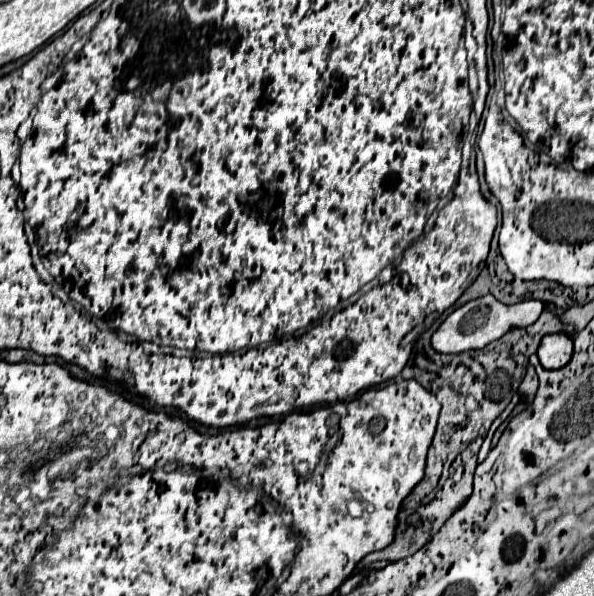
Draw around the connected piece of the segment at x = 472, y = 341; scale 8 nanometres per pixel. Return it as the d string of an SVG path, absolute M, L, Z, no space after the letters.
M486 295L486 297L480 297L480 299L468 301L466 305L452 311L442 321L442 325L434 331L430 345L432 345L434 351L444 353L444 355L456 355L456 353L470 351L470 349L482 349L488 343L498 341L500 337L504 337L512 329L522 329L522 327L532 325L540 317L542 309L544 309L544 303L536 301L536 299L522 301L522 303L516 303L516 305L502 305L492 295Z

